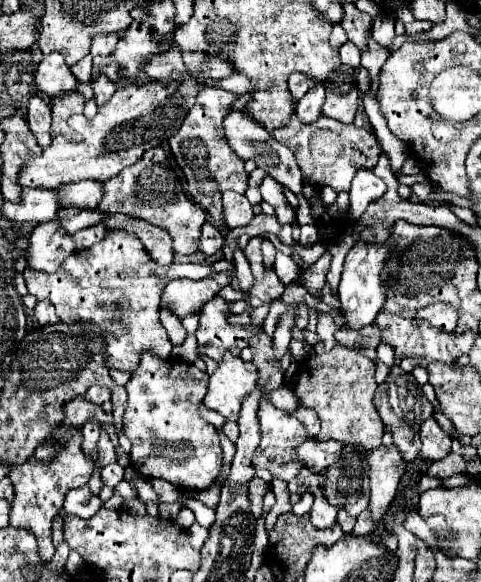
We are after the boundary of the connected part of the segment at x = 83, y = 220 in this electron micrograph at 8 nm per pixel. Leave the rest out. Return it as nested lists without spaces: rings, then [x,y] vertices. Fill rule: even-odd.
[[[96,208],[96,210],[62,210],[62,212],[58,212],[58,216],[56,216],[56,222],[60,222],[60,226],[62,226],[62,230],[66,232],[66,234],[74,234],[74,232],[78,232],[78,230],[82,230],[82,228],[88,228],[88,226],[94,226],[94,224],[98,224],[100,220],[102,220],[102,212]]]

